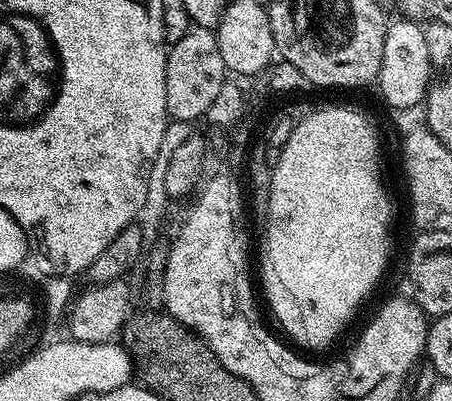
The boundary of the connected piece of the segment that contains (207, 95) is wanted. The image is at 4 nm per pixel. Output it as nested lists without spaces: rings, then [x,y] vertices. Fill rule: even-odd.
[[[191,26],[181,41],[170,44],[167,52],[165,101],[168,116],[190,125],[195,123],[194,119],[202,120],[228,79],[229,72],[225,61],[221,61],[215,31],[210,27]]]

